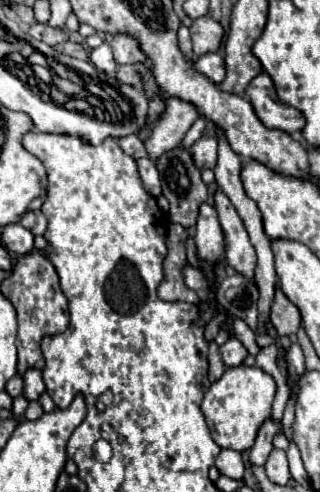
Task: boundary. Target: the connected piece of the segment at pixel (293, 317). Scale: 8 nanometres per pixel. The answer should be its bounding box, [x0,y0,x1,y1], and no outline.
[271,289,301,337]

